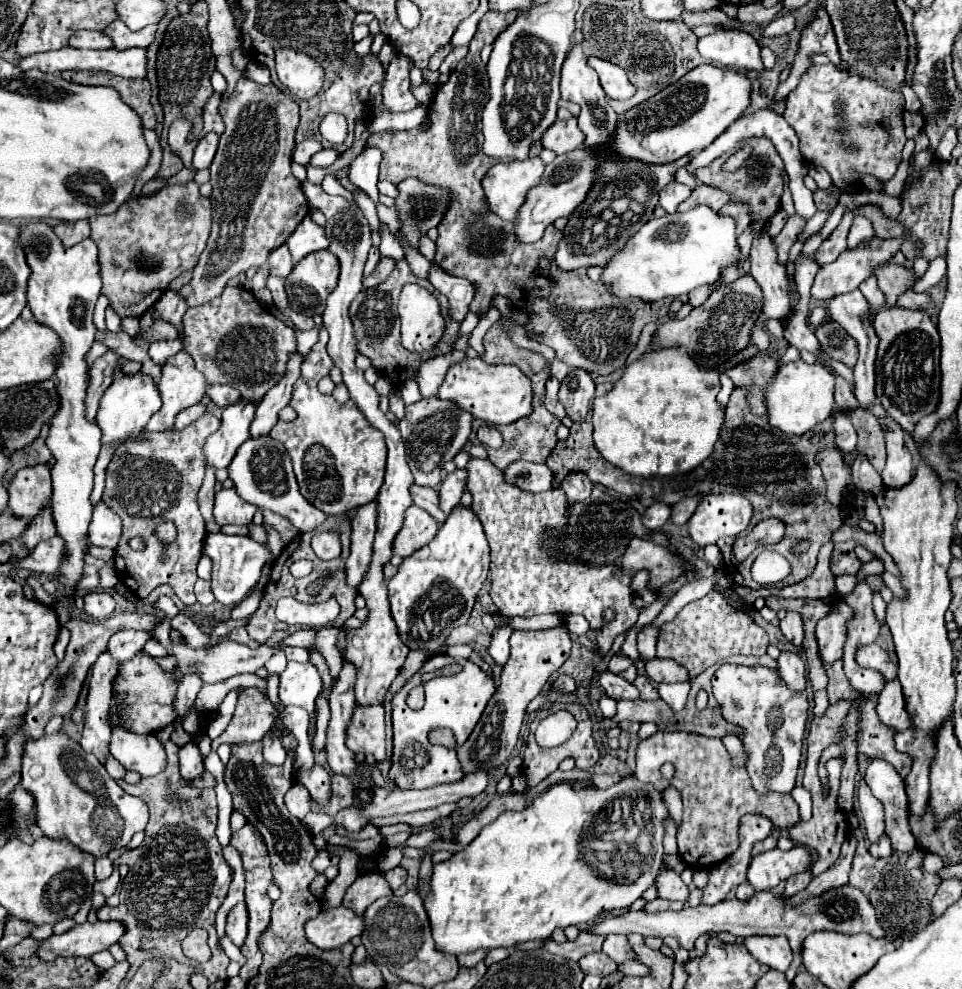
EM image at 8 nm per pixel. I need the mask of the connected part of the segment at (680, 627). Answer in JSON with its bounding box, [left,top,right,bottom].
[658,592,768,678]

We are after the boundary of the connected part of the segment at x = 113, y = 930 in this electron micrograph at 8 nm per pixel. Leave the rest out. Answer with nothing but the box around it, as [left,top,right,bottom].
[38,922,126,958]

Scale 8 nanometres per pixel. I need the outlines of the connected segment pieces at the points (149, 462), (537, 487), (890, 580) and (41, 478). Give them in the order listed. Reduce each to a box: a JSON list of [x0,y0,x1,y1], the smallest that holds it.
[[102,412,220,606],[504,462,554,492],[882,570,906,598],[8,464,50,516]]

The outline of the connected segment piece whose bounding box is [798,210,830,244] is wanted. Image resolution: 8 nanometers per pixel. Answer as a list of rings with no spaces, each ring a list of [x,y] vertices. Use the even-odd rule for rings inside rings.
[[[818,210],[818,212],[807,221],[802,233],[798,236],[798,242],[804,244],[810,236],[818,234],[818,232],[822,230],[822,226],[826,224],[828,218],[830,218],[830,212],[822,212],[822,210]]]

